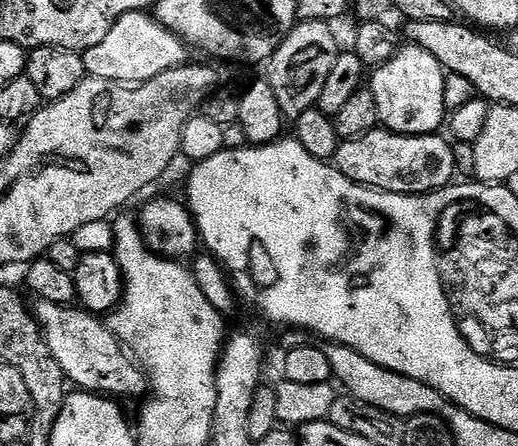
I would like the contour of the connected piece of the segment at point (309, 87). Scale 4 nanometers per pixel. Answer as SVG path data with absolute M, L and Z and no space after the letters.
M300 21L271 57L272 74L267 74L266 79L276 88L285 118L299 117L302 111L313 108L322 95L322 87L326 87L330 70L334 68L334 63L338 63L342 52L332 29L327 21Z

